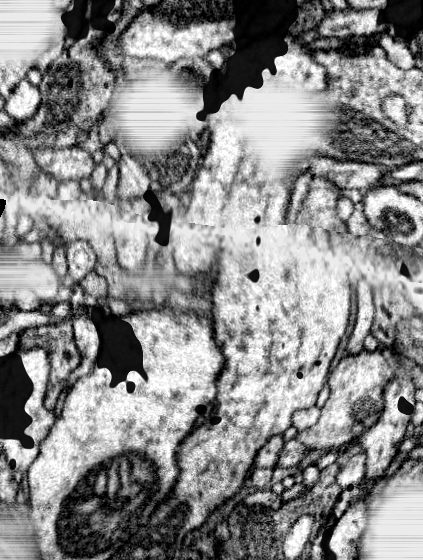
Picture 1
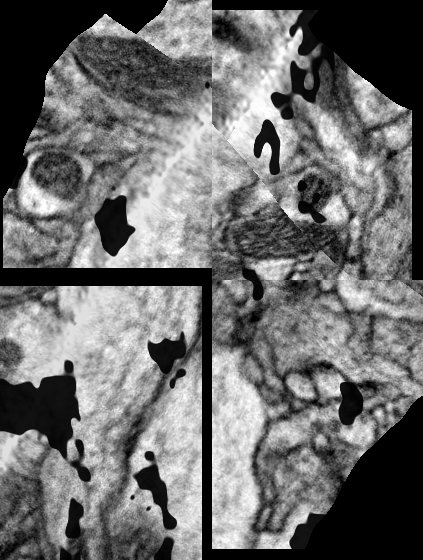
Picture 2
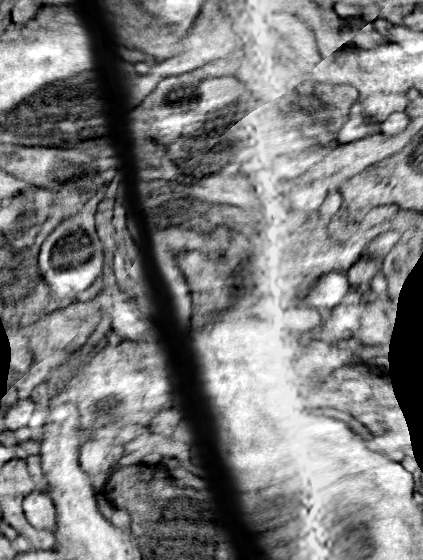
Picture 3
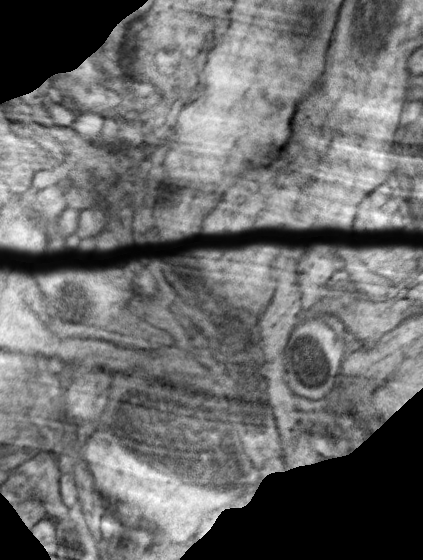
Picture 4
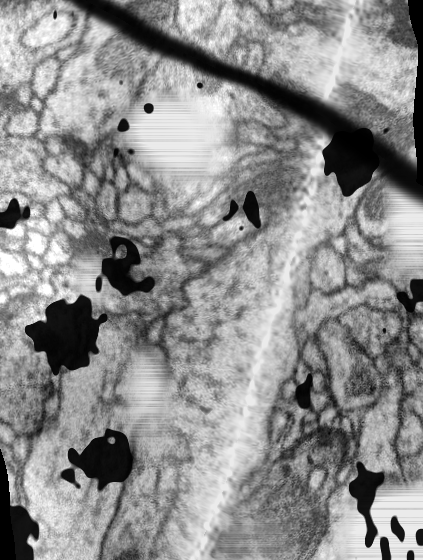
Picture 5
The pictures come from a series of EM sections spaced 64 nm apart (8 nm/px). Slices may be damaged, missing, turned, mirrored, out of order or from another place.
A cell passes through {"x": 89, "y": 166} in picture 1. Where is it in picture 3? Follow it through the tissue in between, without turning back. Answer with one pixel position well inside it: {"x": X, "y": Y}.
{"x": 346, "y": 160}

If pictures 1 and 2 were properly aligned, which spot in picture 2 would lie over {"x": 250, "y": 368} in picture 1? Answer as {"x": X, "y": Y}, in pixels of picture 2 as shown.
{"x": 141, "y": 370}

